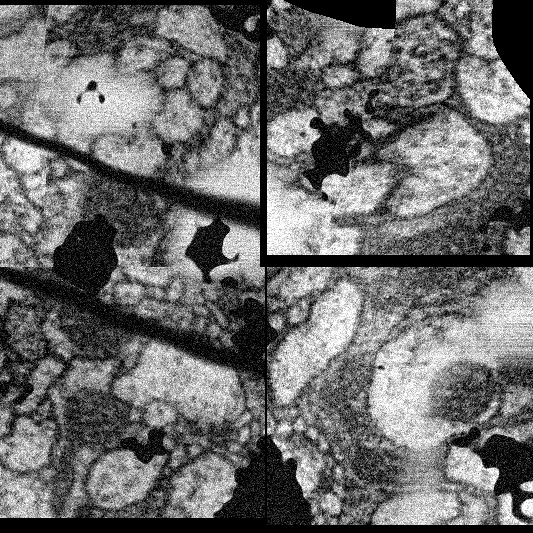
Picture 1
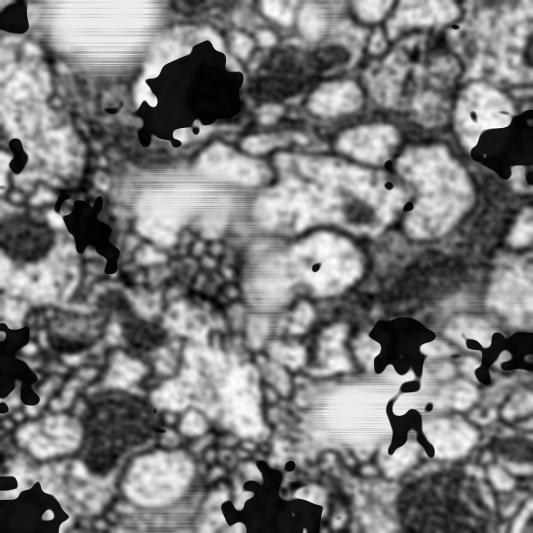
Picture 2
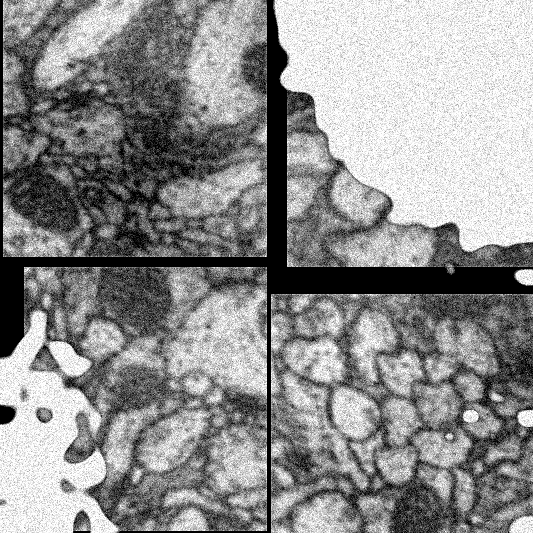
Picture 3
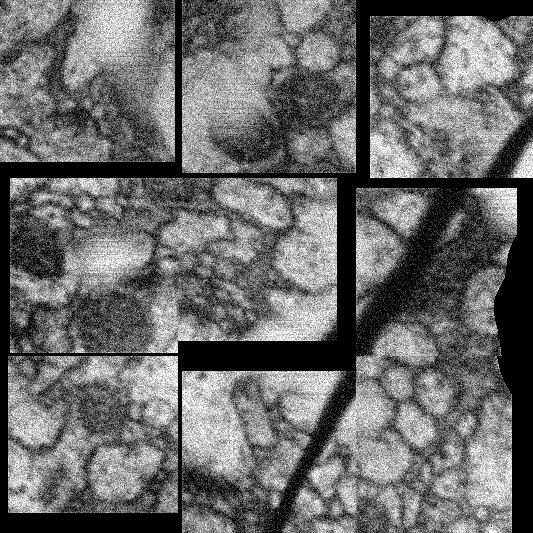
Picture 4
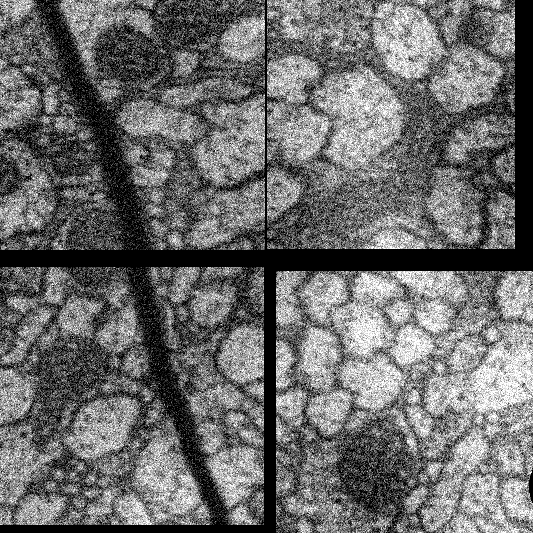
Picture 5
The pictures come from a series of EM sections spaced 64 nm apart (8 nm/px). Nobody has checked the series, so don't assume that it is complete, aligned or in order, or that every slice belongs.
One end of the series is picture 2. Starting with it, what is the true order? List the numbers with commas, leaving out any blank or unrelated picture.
2, 5, 1, 4, 3

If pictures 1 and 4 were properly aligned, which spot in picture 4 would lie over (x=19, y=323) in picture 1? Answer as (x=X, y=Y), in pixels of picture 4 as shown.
(x=40, y=324)

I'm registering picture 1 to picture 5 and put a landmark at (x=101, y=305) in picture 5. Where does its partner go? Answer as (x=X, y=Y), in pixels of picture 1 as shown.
(x=110, y=362)

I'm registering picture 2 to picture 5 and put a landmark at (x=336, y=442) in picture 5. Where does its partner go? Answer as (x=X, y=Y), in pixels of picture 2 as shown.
(x=402, y=482)

